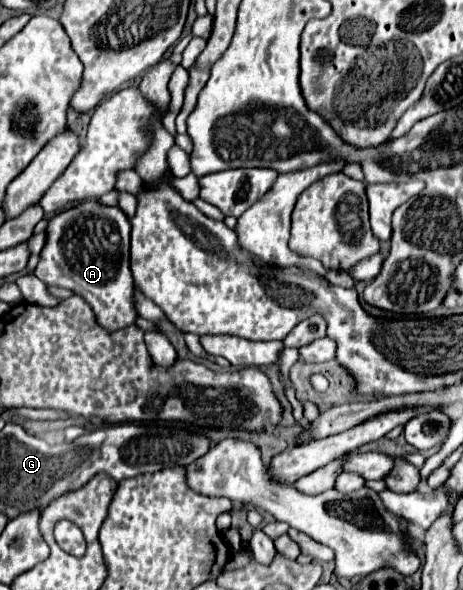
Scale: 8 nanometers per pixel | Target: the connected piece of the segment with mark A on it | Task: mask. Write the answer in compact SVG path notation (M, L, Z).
M90 198L88 202L80 202L52 216L46 226L46 244L40 252L40 262L34 270L34 276L38 276L46 286L68 288L84 298L94 310L96 322L108 332L132 326L138 318L134 302L134 280L130 272L130 218L118 206L106 206L96 198Z

